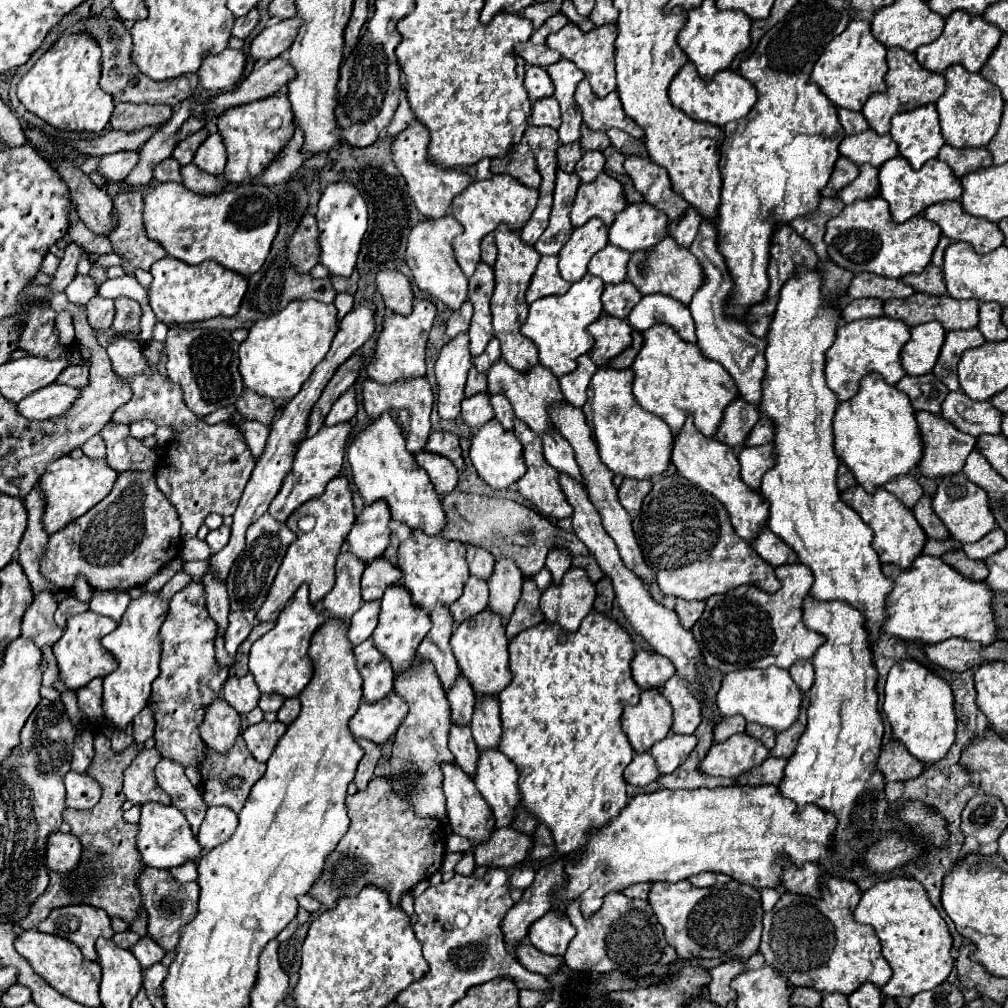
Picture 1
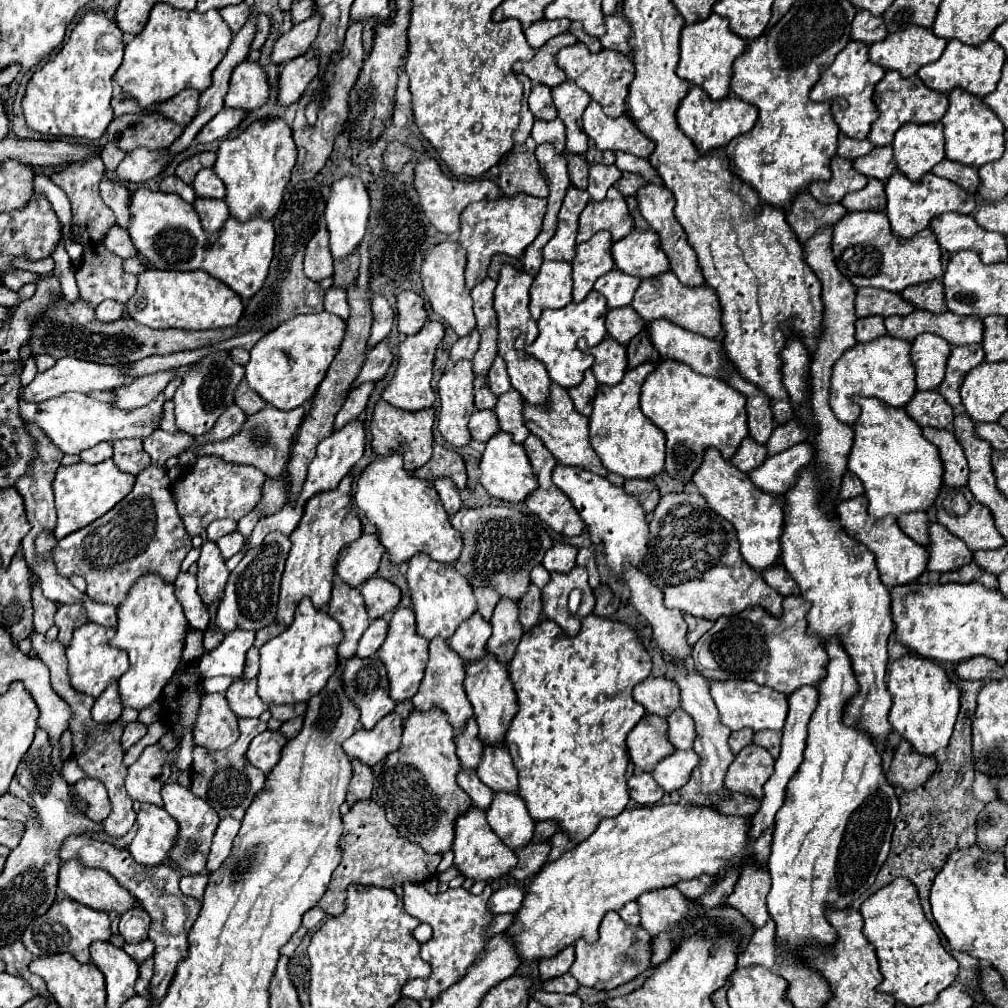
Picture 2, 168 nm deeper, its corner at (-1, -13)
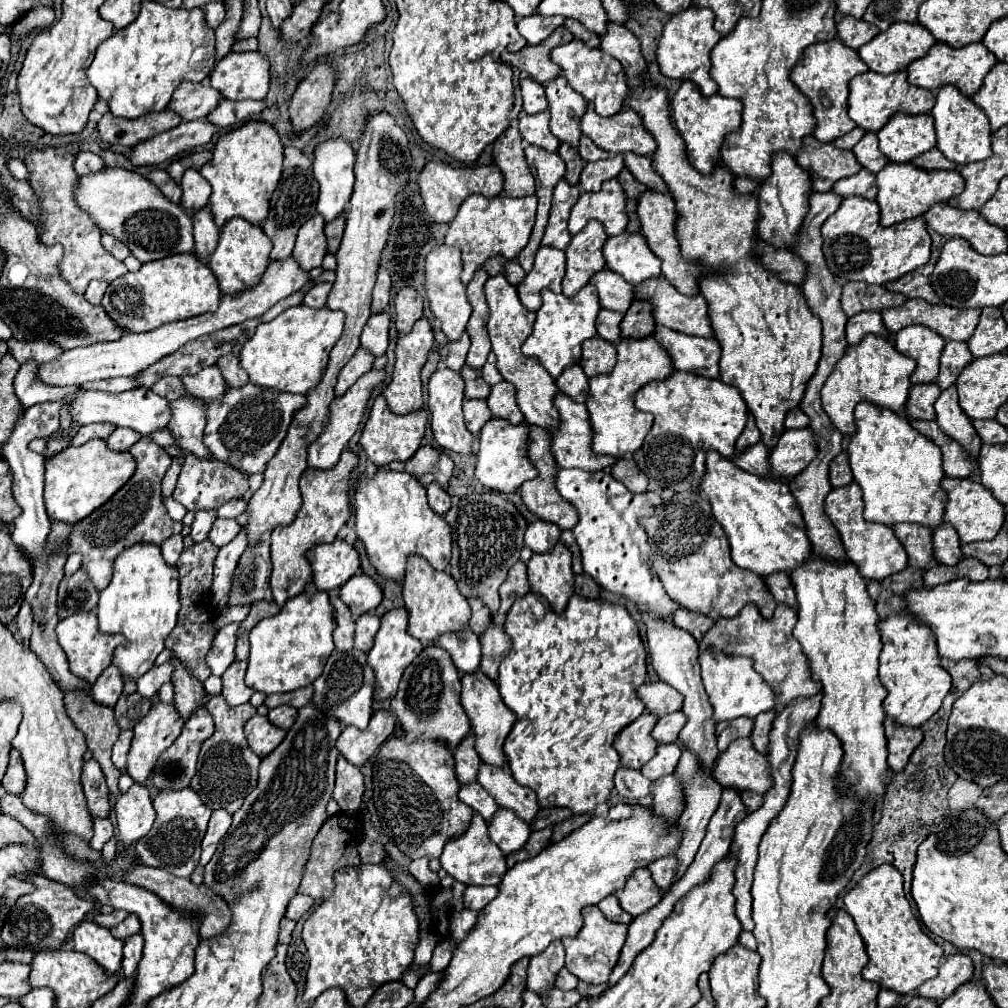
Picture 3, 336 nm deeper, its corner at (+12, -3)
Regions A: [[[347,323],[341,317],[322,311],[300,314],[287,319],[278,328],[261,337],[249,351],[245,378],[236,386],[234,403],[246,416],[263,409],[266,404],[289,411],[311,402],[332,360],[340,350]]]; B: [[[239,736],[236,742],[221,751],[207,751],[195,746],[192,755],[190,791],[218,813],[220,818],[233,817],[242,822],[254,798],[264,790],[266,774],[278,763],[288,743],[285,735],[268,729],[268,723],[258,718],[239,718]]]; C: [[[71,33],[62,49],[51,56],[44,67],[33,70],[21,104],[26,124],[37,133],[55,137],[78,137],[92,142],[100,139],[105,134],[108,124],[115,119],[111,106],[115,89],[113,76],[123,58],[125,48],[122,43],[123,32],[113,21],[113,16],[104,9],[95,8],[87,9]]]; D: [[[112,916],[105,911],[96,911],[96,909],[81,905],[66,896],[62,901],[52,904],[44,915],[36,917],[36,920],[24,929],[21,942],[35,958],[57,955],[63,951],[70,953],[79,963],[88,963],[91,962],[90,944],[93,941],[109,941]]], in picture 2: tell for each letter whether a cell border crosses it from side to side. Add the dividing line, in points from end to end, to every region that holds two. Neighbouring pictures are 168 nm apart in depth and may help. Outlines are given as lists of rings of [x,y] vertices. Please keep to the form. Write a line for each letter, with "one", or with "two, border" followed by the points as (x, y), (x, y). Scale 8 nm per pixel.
A: two, border (245, 378), (247, 384), (267, 403)
B: two, border (268, 729), (260, 732), (251, 741), (246, 752), (247, 760), (265, 774)
C: one
D: one

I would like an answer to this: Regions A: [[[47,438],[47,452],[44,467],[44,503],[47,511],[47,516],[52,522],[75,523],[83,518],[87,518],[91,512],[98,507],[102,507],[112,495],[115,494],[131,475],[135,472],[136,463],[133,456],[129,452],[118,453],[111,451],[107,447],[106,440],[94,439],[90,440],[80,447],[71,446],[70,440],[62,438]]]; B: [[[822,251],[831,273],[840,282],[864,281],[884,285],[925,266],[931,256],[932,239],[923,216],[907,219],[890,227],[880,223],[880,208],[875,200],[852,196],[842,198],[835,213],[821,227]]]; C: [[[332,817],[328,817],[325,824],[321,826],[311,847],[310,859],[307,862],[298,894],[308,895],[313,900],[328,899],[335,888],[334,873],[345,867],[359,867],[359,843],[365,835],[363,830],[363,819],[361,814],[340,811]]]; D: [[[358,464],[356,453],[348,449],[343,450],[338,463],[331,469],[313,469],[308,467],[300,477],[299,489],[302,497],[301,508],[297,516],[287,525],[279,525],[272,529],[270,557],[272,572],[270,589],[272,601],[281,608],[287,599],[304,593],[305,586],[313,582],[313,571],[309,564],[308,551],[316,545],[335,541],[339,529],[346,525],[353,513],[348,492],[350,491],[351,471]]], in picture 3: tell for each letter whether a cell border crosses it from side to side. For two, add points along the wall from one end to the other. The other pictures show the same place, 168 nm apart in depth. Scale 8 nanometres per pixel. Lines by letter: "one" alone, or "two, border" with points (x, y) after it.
A: two, border (70, 446), (68, 445), (46, 458)
B: one
C: one
D: one

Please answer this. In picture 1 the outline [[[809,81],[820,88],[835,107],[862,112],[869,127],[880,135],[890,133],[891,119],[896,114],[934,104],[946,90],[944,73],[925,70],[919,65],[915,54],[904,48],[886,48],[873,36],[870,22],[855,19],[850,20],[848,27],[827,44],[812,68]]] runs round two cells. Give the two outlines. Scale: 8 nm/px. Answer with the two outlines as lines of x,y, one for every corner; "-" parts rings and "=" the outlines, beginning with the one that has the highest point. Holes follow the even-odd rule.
854,19
819,55
809,81
820,88
835,107
860,111
870,94
886,91
887,71
886,46
873,36
870,22
=
901,47
886,48
886,61
889,71
885,75
886,91
870,94
869,99
860,110
869,127
877,134
890,133
891,119
903,111
915,110
919,106
934,104
945,93
946,80
944,73
931,72
919,65
917,57

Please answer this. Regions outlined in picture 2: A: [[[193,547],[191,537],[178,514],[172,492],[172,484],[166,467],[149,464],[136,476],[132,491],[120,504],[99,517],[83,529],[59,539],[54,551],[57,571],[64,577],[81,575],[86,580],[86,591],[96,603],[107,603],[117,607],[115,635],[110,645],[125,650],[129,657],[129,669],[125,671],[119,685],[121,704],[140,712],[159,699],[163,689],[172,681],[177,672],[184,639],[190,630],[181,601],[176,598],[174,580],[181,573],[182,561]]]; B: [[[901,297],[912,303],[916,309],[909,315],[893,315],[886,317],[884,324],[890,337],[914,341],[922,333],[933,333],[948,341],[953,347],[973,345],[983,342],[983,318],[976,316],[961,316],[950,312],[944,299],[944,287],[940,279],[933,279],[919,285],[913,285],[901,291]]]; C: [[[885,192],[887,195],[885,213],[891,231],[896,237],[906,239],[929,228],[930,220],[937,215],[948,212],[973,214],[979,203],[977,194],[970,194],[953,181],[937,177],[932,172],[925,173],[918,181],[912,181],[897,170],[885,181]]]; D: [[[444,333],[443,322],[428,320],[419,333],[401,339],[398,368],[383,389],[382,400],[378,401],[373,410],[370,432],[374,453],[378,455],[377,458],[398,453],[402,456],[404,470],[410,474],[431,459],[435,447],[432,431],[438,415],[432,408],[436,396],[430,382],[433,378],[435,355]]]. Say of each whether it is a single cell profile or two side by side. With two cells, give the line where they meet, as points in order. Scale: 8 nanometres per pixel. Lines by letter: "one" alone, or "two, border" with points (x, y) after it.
A: two, border (173, 584), (156, 573), (144, 572), (127, 591), (127, 595), (117, 607)
B: two, border (916, 309), (922, 308), (935, 313), (948, 310)
C: one
D: two, border (382, 400), (409, 411), (431, 408)

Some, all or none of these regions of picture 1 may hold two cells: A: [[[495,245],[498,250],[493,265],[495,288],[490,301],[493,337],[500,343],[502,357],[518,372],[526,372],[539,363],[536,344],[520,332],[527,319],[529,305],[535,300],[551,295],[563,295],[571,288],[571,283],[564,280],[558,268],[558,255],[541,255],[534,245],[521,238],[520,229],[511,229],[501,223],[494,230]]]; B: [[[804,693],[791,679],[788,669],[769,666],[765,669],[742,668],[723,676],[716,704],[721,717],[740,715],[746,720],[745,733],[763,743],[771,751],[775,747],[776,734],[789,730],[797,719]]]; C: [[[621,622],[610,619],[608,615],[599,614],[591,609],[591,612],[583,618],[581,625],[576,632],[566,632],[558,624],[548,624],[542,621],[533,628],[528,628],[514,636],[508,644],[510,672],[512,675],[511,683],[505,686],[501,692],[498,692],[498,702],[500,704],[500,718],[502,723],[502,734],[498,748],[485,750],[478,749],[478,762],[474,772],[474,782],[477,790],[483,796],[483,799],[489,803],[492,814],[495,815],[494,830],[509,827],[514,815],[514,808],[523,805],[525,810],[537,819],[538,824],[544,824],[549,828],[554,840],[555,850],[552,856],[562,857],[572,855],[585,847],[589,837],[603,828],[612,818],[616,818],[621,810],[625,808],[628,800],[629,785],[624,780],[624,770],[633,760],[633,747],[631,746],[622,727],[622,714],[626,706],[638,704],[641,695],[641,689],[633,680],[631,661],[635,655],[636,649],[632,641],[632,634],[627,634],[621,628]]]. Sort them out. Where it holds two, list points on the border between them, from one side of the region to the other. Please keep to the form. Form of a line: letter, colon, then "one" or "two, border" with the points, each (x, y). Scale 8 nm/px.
A: two, border (541, 255), (525, 293), (525, 301), (528, 305)
B: two, border (746, 723), (759, 723), (776, 733)
C: two, border (497, 749), (516, 767), (518, 773), (516, 784), (520, 804)

